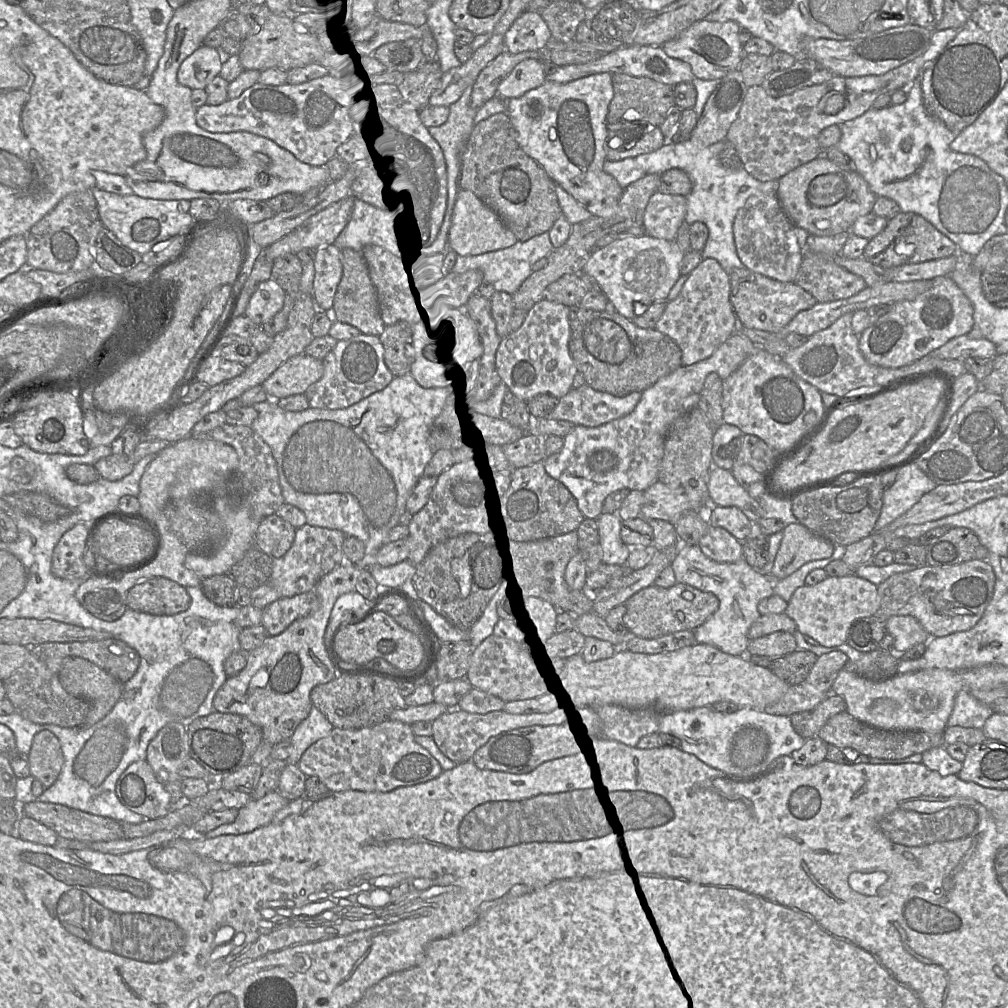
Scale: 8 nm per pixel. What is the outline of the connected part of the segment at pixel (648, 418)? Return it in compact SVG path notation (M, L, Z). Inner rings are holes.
M738 331L709 358L681 366L644 390L635 409L626 416L596 427L576 424L565 436L563 448L545 458L547 472L571 491L586 518L598 519L603 513L603 502L611 492L622 488L645 491L658 481L669 428L679 417L698 407L707 375L717 373L723 381L760 349Z

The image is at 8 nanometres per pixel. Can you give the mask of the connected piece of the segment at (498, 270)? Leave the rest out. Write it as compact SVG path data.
M544 232L527 241L517 241L514 245L493 252L479 255L457 256L455 267L450 273L461 274L469 270L480 270L485 281L491 283L496 291L514 294L522 283L532 274L532 266L543 257L547 257L553 250L549 232Z

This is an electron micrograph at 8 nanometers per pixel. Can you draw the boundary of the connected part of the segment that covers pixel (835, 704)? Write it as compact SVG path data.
M830 692L815 708L790 716L794 730L804 739L817 737L820 729L834 715L846 711L845 700Z

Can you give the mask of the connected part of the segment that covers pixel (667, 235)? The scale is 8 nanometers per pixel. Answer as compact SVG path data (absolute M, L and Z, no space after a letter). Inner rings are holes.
M655 192L645 208L645 233L656 238L676 241L678 230L687 213L685 196Z

